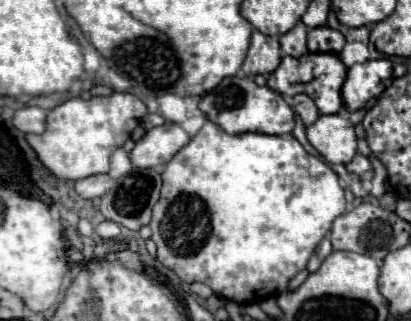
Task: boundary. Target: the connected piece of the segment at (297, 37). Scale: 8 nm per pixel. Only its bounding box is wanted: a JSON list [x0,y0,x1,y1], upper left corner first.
[280,22,308,58]

